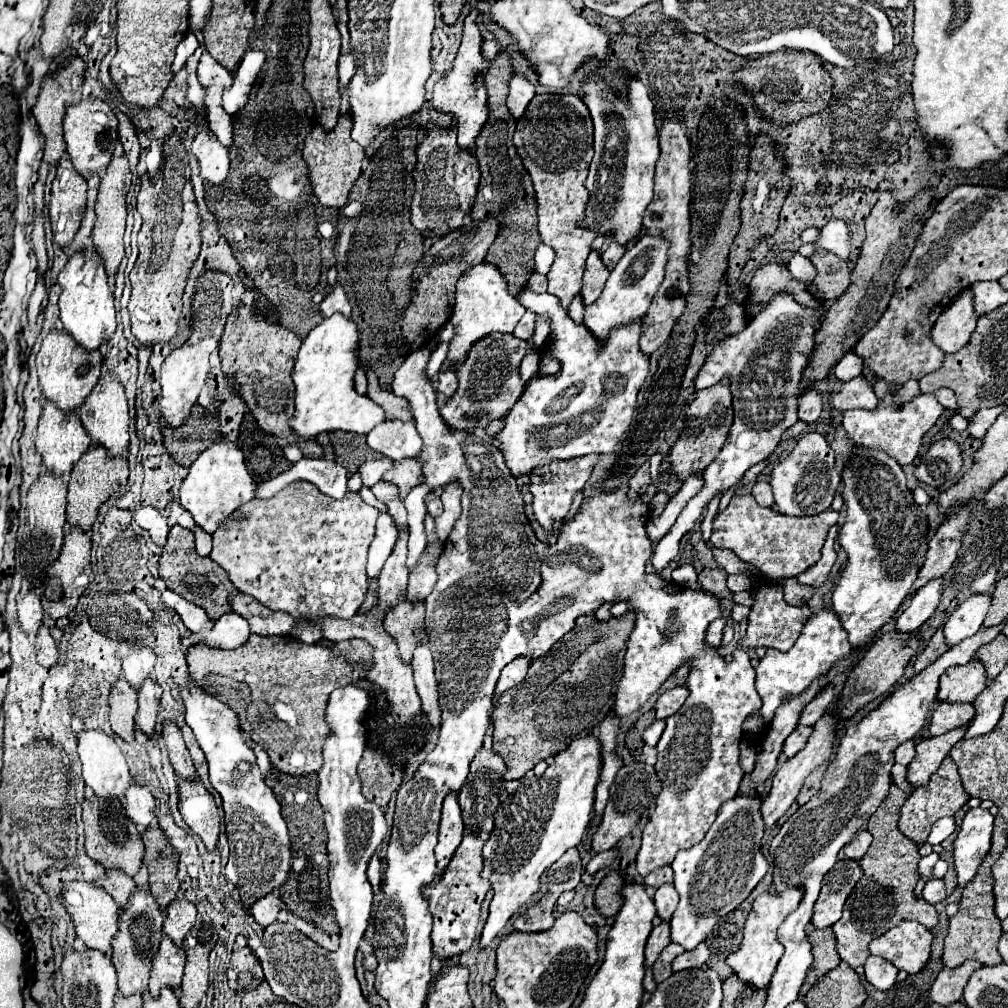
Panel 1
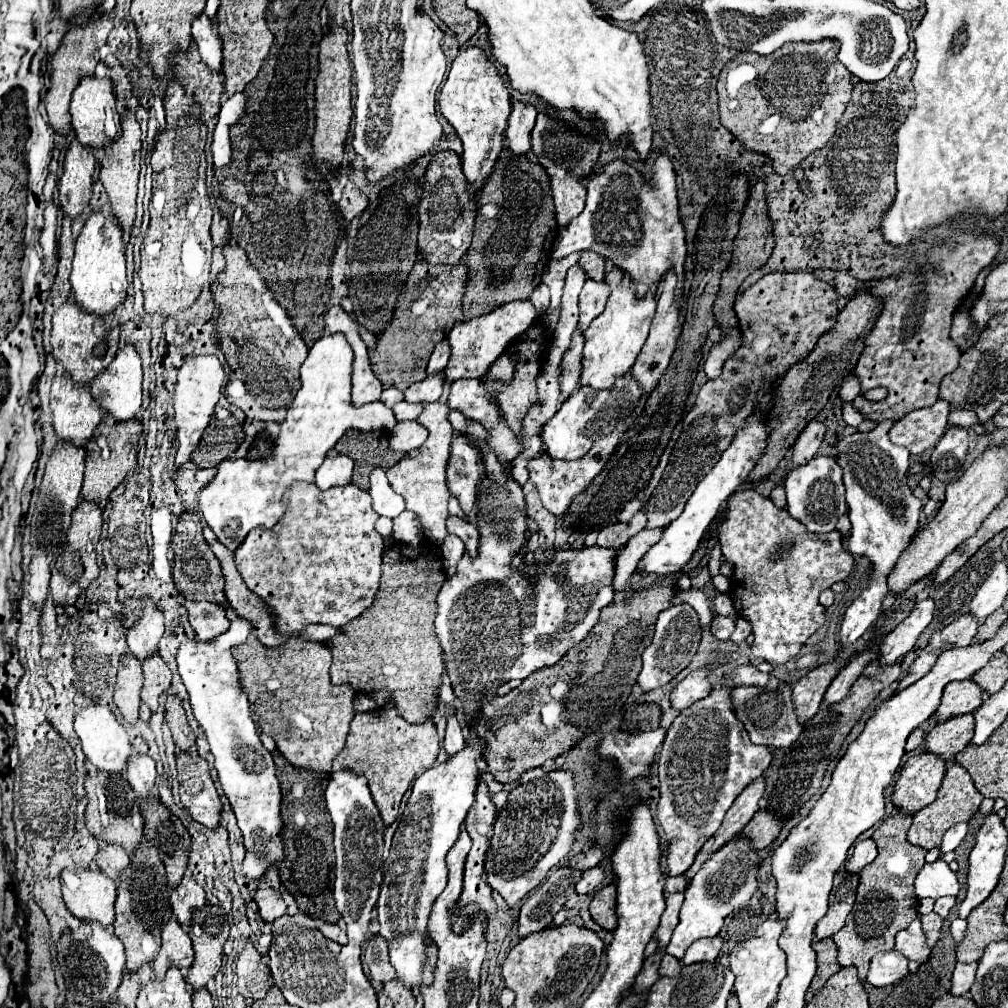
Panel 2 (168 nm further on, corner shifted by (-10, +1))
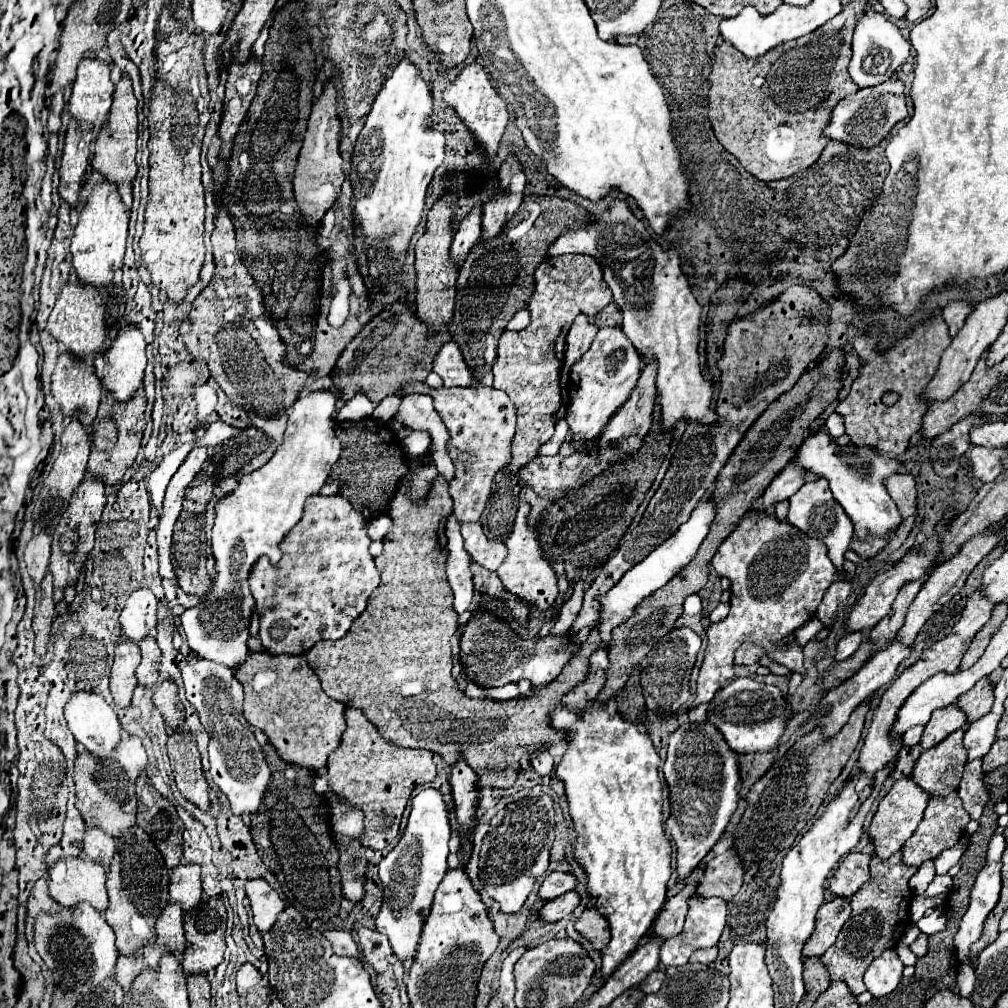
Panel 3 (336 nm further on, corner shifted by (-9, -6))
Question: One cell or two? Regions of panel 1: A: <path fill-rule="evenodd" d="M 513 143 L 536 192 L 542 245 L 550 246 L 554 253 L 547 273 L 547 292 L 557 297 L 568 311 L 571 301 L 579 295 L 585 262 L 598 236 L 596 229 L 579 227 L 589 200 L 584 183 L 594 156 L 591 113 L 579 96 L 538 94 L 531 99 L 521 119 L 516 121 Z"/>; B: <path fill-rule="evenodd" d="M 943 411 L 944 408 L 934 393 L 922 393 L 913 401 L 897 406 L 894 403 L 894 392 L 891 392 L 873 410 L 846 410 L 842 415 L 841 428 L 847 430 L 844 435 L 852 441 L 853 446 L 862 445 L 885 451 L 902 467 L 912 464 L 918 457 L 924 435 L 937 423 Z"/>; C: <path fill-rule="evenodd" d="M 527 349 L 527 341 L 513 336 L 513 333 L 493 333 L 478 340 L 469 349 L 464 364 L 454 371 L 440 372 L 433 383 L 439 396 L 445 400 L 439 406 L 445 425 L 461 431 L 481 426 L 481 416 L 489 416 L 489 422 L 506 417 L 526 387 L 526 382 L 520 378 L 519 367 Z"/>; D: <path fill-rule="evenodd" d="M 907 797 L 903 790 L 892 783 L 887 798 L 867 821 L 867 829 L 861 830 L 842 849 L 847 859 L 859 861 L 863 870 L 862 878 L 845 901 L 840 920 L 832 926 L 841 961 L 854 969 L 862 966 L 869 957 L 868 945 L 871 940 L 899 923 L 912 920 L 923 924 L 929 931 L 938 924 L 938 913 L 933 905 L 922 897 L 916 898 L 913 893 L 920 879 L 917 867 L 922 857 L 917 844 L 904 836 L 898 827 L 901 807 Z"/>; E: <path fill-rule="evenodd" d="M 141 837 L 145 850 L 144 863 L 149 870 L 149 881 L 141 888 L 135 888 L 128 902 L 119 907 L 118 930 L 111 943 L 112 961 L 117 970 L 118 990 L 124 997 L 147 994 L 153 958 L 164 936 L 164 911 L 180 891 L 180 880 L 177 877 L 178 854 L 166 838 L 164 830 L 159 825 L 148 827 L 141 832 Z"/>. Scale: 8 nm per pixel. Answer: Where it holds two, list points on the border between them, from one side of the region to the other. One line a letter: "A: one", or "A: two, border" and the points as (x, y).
A: one
B: one
C: two, border (454, 371), (453, 373), (457, 379), (457, 388), (455, 393), (445, 400)
D: two, border (866, 829), (872, 839), (859, 861)
E: two, border (149, 883), (149, 889), (154, 900), (163, 911)

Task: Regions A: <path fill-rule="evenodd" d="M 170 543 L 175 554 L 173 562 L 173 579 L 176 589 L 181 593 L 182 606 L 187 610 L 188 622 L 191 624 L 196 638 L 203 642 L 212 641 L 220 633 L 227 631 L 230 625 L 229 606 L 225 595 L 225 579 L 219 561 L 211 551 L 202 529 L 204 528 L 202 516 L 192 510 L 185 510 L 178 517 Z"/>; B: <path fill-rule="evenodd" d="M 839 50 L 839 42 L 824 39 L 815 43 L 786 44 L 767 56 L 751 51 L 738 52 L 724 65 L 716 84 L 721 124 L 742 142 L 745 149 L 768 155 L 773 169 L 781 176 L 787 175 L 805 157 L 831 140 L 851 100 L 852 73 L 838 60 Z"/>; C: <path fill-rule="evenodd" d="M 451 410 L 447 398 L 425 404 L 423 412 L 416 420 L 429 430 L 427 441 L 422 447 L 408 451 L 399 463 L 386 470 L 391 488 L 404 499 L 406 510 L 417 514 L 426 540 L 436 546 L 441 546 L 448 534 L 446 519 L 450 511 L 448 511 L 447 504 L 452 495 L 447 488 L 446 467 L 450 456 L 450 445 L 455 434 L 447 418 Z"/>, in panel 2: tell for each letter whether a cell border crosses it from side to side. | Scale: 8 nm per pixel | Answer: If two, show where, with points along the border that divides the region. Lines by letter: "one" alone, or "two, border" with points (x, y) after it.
A: two, border (182, 599), (215, 602), (227, 609)
B: one
C: one

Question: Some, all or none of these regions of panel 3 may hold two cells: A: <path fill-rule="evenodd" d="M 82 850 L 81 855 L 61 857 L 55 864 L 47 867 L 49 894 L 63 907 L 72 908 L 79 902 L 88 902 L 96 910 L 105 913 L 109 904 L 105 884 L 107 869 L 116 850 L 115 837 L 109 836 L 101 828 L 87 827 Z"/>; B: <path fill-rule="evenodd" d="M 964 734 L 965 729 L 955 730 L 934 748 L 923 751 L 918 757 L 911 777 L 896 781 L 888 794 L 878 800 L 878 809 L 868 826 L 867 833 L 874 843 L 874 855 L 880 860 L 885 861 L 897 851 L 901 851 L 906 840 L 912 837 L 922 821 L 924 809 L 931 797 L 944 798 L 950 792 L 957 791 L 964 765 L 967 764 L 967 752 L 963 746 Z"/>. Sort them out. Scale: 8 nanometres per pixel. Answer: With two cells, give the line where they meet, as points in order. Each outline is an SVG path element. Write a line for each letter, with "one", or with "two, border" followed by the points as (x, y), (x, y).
A: two, border (82, 854), (95, 859), (106, 869)
B: two, border (911, 776), (912, 780), (931, 796)

